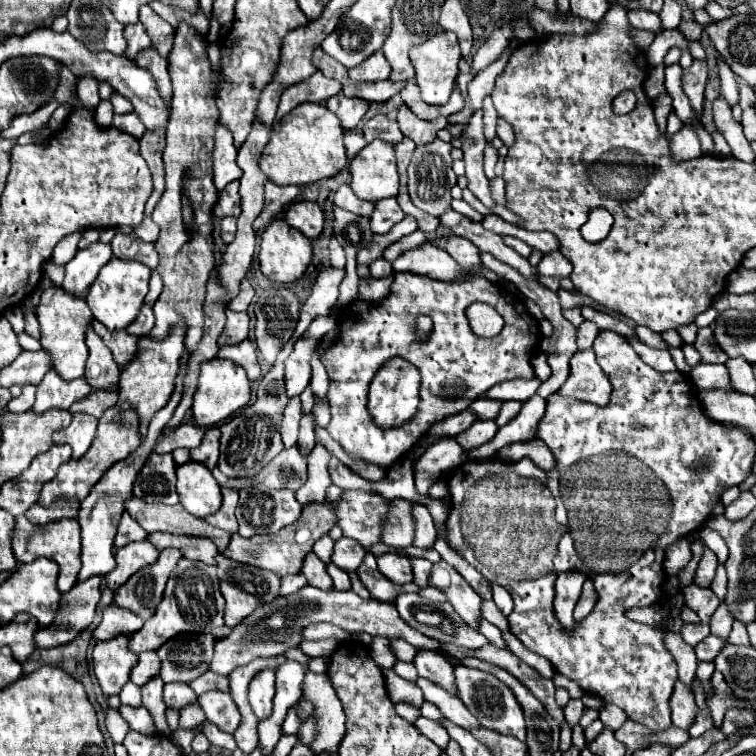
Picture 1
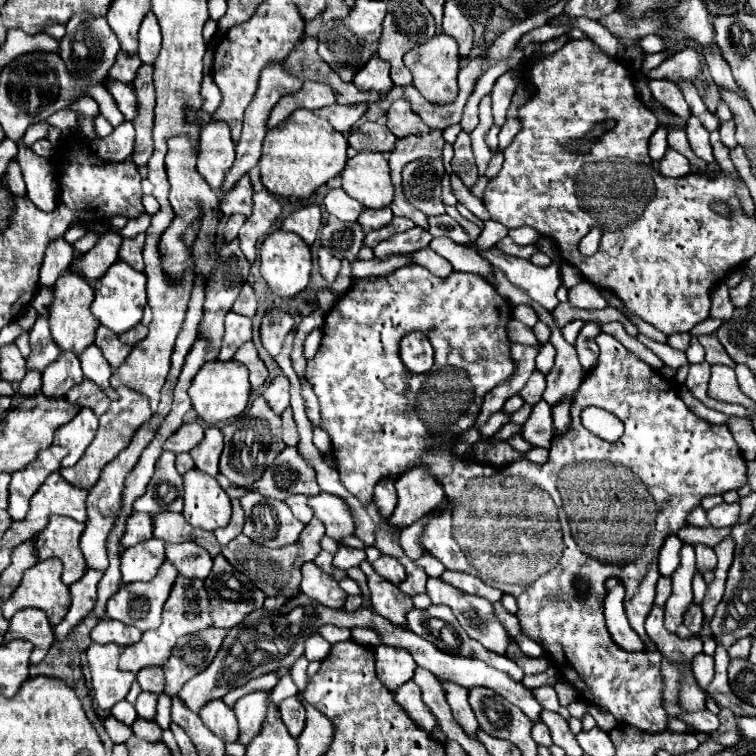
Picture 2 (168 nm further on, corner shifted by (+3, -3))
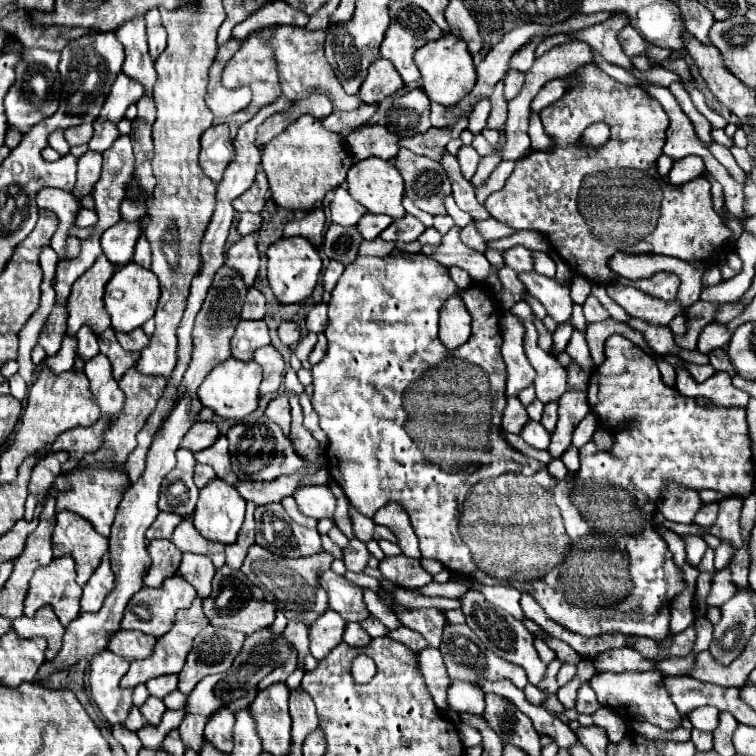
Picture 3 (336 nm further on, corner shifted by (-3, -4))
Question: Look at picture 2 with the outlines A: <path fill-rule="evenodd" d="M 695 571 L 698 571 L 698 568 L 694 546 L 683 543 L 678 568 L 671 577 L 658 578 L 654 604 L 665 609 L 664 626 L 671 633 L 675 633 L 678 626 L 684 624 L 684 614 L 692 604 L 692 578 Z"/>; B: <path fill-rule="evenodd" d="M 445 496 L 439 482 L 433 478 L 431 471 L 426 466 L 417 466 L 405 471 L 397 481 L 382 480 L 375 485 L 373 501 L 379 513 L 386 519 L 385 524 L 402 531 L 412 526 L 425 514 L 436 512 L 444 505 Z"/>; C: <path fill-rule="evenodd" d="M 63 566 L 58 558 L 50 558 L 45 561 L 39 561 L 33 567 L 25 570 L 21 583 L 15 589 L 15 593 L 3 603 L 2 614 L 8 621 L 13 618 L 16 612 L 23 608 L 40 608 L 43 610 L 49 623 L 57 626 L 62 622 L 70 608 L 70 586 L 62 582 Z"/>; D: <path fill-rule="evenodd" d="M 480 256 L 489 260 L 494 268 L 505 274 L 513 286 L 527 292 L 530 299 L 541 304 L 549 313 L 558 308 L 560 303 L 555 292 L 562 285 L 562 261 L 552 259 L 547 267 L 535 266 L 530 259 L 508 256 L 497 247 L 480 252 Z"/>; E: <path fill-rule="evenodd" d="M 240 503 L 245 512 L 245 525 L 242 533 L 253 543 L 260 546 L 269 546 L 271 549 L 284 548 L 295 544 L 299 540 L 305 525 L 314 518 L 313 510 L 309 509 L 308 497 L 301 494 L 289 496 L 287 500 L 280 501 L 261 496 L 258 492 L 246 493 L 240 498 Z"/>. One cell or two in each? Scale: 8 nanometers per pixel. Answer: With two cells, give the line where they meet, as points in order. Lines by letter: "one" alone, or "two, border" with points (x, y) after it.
A: two, border (671, 577), (671, 592), (664, 608)
B: two, border (394, 481), (393, 484), (398, 502), (392, 514), (386, 519)
C: one
D: one
E: two, border (284, 500), (288, 509), (304, 525)

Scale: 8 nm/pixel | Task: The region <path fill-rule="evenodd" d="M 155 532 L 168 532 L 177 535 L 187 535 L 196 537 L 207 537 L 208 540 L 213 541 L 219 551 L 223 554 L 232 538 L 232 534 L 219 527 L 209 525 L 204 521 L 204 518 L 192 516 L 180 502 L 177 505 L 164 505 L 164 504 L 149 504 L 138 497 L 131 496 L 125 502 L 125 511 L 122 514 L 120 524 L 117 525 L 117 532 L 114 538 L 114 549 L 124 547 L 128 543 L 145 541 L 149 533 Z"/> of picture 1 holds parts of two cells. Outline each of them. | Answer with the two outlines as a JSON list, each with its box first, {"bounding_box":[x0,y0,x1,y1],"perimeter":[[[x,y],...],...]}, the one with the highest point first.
[{"bounding_box":[125,496,232,554],"perimeter":[[[131,496],[125,502],[125,510],[147,533],[168,532],[177,535],[207,537],[223,554],[232,534],[209,525],[204,518],[192,516],[180,502],[177,505],[149,504]]]},{"bounding_box":[114,511,149,549],"perimeter":[[[124,511],[120,524],[117,525],[117,532],[114,538],[114,549],[124,547],[128,543],[145,541],[149,533],[144,531],[136,520],[132,519],[131,515]]]}]

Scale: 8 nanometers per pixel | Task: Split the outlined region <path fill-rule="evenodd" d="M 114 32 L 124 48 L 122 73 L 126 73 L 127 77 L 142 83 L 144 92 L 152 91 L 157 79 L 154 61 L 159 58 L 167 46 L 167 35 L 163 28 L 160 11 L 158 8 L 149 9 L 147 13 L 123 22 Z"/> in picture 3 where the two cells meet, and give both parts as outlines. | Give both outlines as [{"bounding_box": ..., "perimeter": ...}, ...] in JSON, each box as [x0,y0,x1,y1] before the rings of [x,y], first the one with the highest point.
[{"bounding_box":[143,8,166,62],"perimeter":[[[158,8],[149,9],[143,16],[146,23],[146,35],[148,37],[148,53],[154,62],[166,49],[166,30],[163,28]]]},{"bounding_box":[115,15,157,92],"perimeter":[[[143,15],[135,16],[118,26],[115,35],[124,48],[122,73],[142,83],[144,92],[152,91],[157,75],[154,62],[148,53],[148,37]]]}]

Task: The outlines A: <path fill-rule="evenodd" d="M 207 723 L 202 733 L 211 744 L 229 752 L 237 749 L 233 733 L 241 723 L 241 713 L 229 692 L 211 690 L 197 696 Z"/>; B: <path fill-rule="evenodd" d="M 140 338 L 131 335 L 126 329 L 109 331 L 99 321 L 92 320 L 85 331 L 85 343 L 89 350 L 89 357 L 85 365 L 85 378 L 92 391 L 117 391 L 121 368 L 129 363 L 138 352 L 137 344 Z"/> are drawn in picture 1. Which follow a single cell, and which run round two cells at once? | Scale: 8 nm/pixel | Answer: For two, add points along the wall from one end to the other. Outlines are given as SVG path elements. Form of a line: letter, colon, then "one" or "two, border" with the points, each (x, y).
A: two, border (207, 722), (212, 722), (220, 729), (232, 734)
B: two, border (91, 323), (93, 330), (101, 338), (113, 359), (121, 367)

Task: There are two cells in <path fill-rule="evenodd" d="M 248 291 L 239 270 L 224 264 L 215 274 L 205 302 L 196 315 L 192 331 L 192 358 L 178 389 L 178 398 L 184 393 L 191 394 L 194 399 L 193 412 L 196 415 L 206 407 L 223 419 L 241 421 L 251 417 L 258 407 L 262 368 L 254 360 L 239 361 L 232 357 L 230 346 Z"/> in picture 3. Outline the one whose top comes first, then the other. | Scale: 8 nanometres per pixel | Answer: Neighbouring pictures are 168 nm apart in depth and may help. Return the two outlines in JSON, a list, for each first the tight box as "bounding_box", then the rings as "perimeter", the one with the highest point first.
[{"bounding_box":[178,264,249,415],"perimeter":[[[224,264],[215,274],[205,302],[203,302],[199,313],[196,315],[192,331],[192,358],[178,389],[178,398],[181,398],[184,393],[191,394],[194,399],[193,412],[196,415],[202,409],[202,402],[198,401],[197,396],[199,386],[215,366],[232,357],[231,336],[241,319],[241,310],[246,301],[248,291],[249,288],[247,288],[242,274],[239,274],[239,270],[232,269],[232,267]]]},{"bounding_box":[197,357,262,421],"perimeter":[[[229,357],[207,374],[197,391],[198,401],[202,402],[202,408],[211,409],[215,415],[223,419],[241,421],[248,416],[251,417],[258,407],[261,380],[262,368],[256,361],[239,361],[235,357]]]}]

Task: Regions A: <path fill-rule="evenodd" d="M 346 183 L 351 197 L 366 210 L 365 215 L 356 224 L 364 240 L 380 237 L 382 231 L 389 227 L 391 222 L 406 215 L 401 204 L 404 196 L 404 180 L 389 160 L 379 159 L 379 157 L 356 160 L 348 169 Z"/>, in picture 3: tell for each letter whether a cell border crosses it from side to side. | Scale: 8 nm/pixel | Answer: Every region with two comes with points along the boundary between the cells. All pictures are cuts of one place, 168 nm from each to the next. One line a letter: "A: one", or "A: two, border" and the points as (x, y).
A: two, border (366, 212), (384, 213), (394, 219)

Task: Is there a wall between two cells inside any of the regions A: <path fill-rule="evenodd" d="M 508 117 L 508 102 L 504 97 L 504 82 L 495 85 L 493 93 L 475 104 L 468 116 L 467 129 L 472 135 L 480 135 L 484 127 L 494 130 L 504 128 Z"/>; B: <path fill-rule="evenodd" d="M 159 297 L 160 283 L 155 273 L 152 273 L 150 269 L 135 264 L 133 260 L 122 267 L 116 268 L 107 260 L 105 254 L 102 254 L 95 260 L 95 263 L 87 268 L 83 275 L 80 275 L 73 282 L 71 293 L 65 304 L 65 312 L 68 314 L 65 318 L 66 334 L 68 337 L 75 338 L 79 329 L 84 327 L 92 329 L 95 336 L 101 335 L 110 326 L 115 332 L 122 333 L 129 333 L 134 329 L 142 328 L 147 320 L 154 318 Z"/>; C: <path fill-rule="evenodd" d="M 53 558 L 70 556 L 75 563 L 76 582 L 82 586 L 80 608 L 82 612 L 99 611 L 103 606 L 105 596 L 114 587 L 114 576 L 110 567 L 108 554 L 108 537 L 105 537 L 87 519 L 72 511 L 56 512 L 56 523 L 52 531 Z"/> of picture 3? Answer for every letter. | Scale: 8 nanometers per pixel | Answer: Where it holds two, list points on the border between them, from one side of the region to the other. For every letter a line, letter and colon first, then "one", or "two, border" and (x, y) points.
A: two, border (487, 98), (491, 108), (486, 118), (486, 126)
B: two, border (116, 268), (106, 282), (103, 292), (103, 307), (110, 320), (110, 325)
C: two, border (107, 554), (100, 560), (88, 579), (81, 585)

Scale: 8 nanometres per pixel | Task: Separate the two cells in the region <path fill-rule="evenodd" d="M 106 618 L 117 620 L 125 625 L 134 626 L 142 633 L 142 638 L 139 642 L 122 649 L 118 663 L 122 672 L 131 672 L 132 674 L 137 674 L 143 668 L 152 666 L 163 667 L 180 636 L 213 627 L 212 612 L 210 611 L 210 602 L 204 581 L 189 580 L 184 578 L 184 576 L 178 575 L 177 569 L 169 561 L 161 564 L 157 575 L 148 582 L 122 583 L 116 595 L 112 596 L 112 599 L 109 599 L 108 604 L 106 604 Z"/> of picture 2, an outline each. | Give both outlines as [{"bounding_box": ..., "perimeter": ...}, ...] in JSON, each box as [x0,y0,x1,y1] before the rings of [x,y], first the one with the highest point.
[{"bounding_box":[106,561,177,633],"perimeter":[[[165,561],[161,564],[157,575],[152,580],[148,582],[138,581],[130,584],[122,583],[116,595],[112,596],[112,599],[109,599],[108,604],[106,604],[106,618],[117,620],[125,625],[134,626],[141,633],[159,628],[162,623],[164,604],[168,600],[177,578],[177,569],[169,561]]]},{"bounding_box":[118,575,213,674],"perimeter":[[[178,575],[170,596],[164,604],[162,623],[159,628],[147,630],[142,633],[142,638],[139,642],[122,649],[118,666],[120,666],[122,672],[131,672],[132,674],[137,674],[143,668],[163,667],[180,636],[199,632],[210,627],[213,627],[213,619],[204,581],[189,580],[184,576]]]}]

